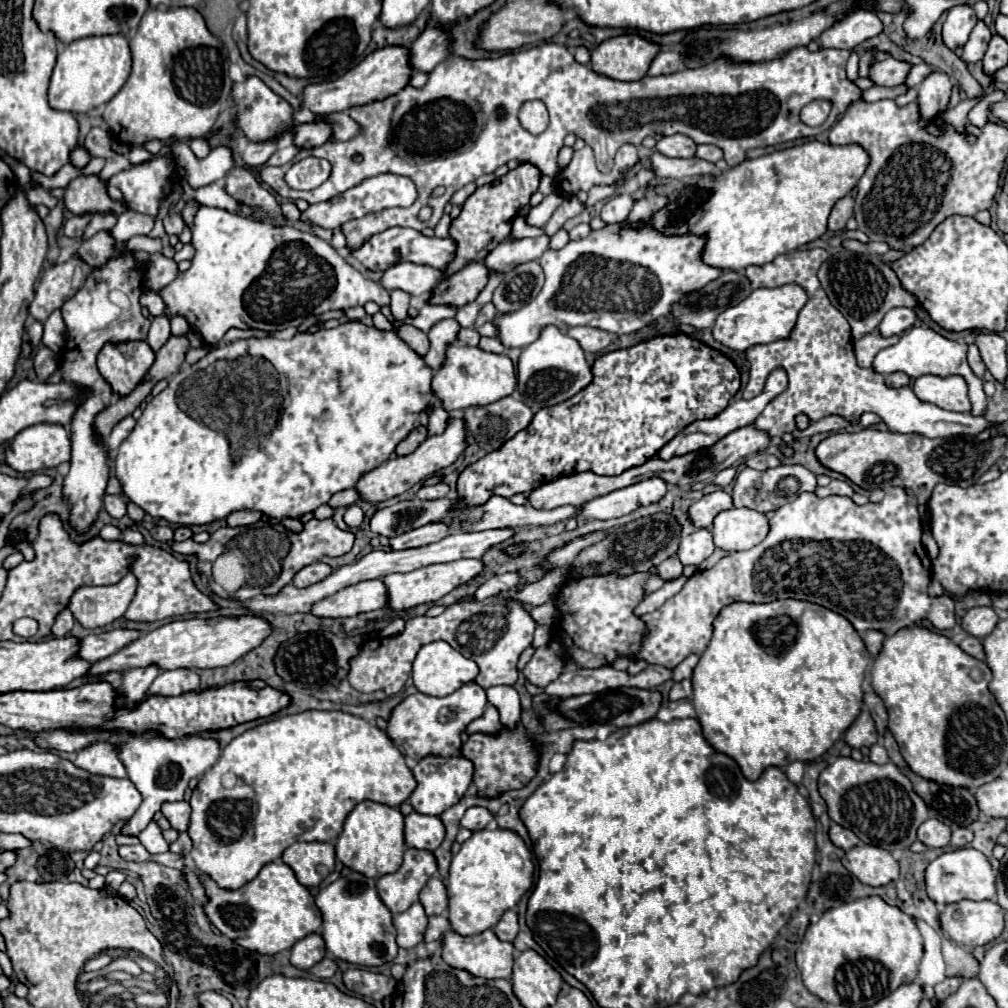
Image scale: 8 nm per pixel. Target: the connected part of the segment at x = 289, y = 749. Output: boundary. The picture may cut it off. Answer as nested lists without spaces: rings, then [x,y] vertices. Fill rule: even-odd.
[[[302,711],[256,725],[224,747],[220,761],[204,773],[200,785],[190,797],[192,819],[188,835],[192,837],[192,861],[200,873],[208,873],[220,887],[238,889],[252,881],[258,871],[282,855],[294,841],[330,841],[342,831],[348,813],[360,801],[376,801],[388,807],[400,807],[412,791],[416,779],[408,769],[400,749],[388,735],[370,721],[344,711]],[[230,771],[238,775],[232,789],[224,789],[220,779]]]

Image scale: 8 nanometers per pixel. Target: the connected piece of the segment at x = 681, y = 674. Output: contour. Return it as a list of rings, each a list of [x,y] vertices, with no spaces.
[[[690,655],[690,657],[686,657],[676,669],[674,669],[674,681],[684,681],[684,679],[690,679],[692,677],[692,671],[694,671],[694,667],[696,667],[696,663],[698,663],[698,655]]]

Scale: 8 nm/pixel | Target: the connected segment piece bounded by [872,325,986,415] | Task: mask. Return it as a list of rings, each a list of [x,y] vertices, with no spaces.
[[[912,327],[908,329],[900,341],[888,349],[882,349],[872,367],[882,373],[882,375],[888,375],[888,373],[894,373],[894,371],[902,371],[906,373],[908,377],[916,379],[916,377],[922,377],[922,375],[938,375],[938,377],[952,377],[952,375],[960,375],[964,377],[964,381],[968,383],[968,397],[970,397],[970,403],[972,403],[972,409],[970,413],[972,415],[986,415],[986,395],[984,395],[984,389],[982,389],[982,379],[978,379],[972,369],[968,367],[968,359],[966,359],[966,353],[968,353],[968,345],[966,343],[958,343],[958,341],[950,341],[942,335],[938,335],[936,331],[928,329],[928,327]]]

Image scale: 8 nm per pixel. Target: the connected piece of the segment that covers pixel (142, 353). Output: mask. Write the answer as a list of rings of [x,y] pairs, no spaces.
[[[144,341],[104,345],[98,355],[98,371],[118,397],[126,397],[144,379],[154,363],[154,351]]]

